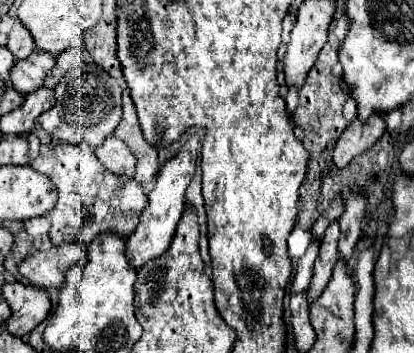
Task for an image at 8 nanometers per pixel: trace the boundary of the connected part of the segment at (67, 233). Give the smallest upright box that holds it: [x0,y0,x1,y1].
[31,143,147,247]

